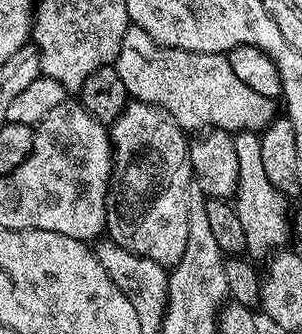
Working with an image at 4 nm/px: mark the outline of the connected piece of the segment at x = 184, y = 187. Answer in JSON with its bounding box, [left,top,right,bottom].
[105,100,192,266]

